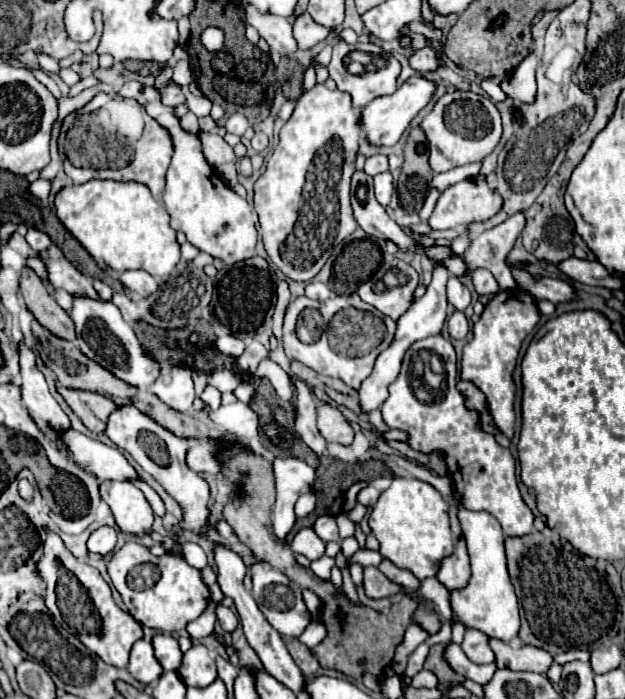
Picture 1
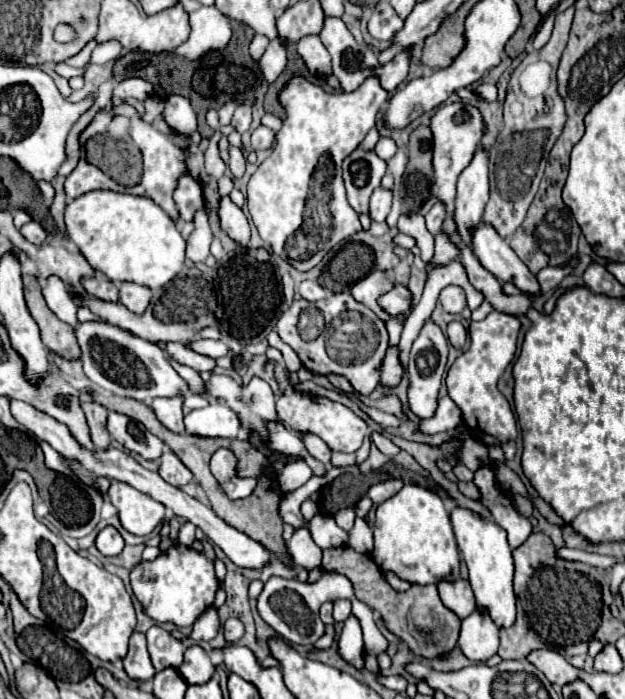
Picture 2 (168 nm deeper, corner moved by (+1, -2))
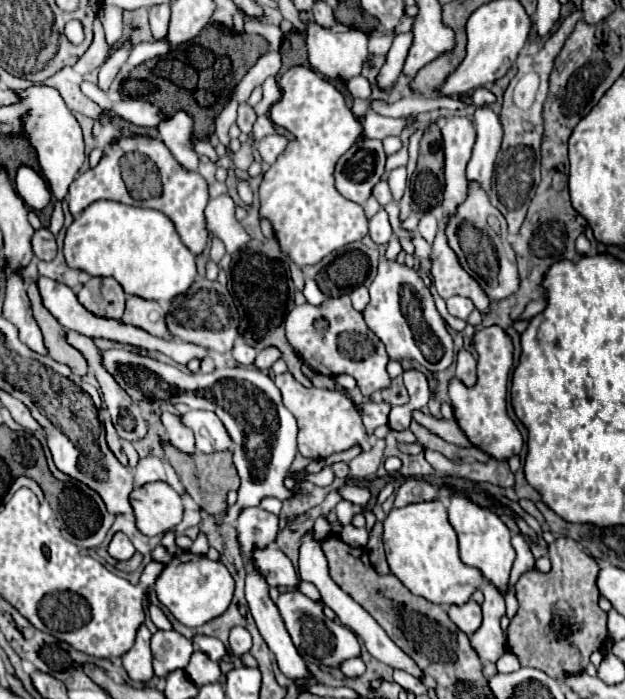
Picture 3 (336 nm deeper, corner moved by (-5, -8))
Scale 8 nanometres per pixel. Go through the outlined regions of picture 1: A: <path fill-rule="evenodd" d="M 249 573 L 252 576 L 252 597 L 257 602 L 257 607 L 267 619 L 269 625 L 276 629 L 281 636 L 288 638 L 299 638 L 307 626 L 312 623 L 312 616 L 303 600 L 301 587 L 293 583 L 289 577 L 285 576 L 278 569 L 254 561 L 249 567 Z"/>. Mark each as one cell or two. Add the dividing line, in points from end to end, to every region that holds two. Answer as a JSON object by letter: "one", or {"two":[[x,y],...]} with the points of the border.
{"A":"one"}

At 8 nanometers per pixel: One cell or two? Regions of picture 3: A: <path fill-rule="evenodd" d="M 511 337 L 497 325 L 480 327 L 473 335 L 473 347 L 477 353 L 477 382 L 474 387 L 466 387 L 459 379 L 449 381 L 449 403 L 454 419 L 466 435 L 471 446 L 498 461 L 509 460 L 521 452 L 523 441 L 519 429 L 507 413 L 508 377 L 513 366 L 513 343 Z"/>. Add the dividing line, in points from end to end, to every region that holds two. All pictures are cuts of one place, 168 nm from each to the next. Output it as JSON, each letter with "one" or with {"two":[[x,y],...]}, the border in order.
{"A":"one"}

